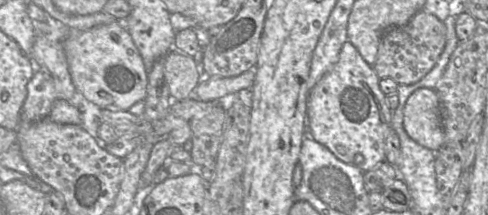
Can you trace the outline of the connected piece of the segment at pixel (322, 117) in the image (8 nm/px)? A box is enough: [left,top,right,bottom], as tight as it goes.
[307,42,392,172]

